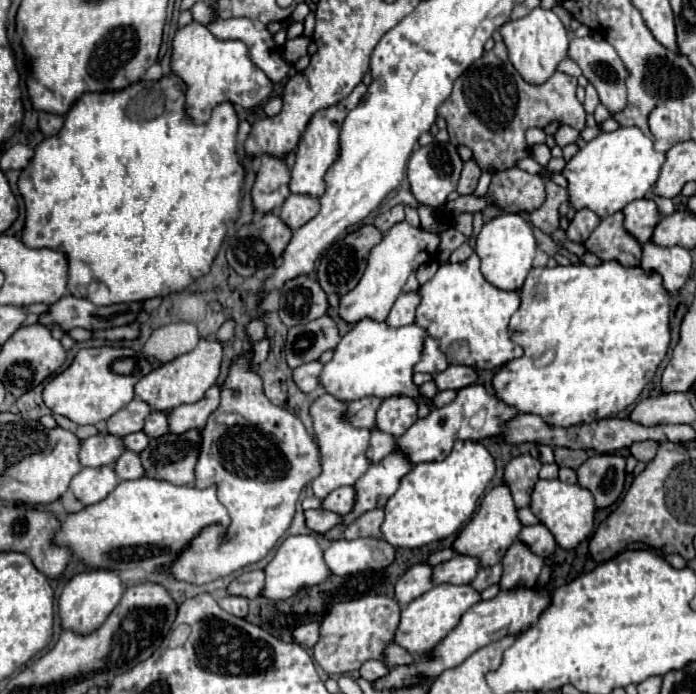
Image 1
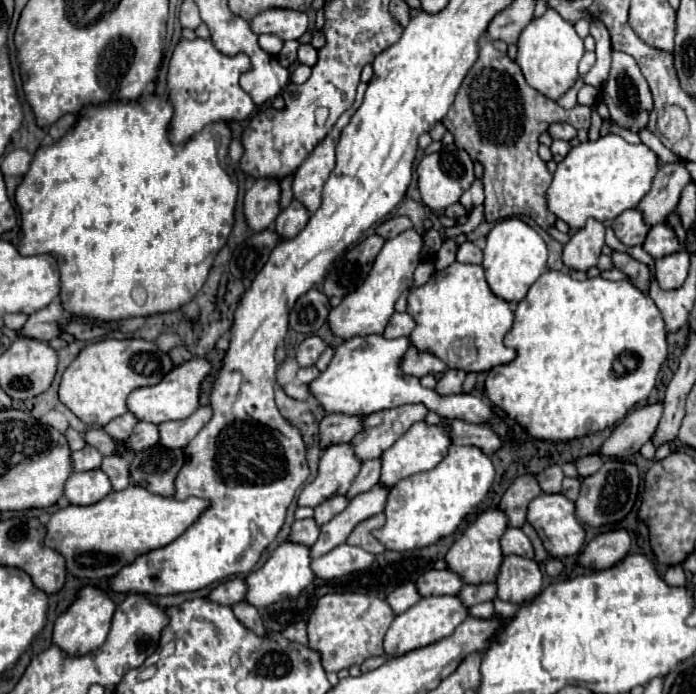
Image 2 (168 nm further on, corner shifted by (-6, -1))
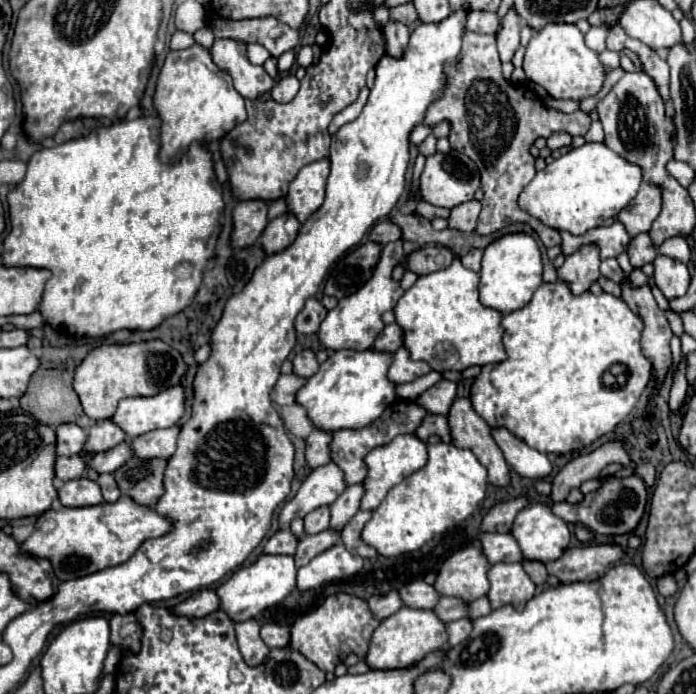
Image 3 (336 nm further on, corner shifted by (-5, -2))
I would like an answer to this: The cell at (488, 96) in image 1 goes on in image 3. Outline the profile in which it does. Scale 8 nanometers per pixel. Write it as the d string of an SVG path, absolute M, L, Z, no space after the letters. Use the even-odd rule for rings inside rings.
M464 32L462 36L462 54L458 56L458 62L454 66L446 66L446 90L442 94L442 98L438 98L438 102L432 102L424 114L422 124L432 128L436 126L442 118L452 122L452 132L450 132L450 146L462 154L466 154L480 170L482 174L482 190L484 190L484 198L482 198L482 212L478 218L478 226L476 232L480 236L488 236L492 232L498 232L510 224L528 224L542 240L542 244L546 248L558 246L560 244L560 234L548 226L544 226L542 222L538 222L536 218L532 218L530 214L526 214L524 210L520 210L518 206L518 194L522 192L522 188L534 178L536 168L534 168L534 156L530 154L530 146L536 142L536 138L544 136L552 136L556 132L566 132L570 136L584 136L590 128L590 116L576 110L574 114L562 114L556 112L548 106L544 106L544 102L534 96L534 92L528 86L518 86L518 84L510 84L504 80L502 76L502 68L500 68L500 58L498 58L498 50L496 50L496 34L490 36L482 36L482 34L474 34L474 32Z

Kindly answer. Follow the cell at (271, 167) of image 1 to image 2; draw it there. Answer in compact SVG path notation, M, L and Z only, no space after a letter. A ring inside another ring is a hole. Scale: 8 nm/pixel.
M261 177L245 193L243 209L247 225L257 233L275 223L281 207L281 181L277 177Z

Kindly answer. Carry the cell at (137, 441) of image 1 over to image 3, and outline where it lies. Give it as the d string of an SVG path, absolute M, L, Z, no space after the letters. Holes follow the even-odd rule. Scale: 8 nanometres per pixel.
M60 424L56 428L56 454L72 456L78 454L84 446L86 432L78 424Z

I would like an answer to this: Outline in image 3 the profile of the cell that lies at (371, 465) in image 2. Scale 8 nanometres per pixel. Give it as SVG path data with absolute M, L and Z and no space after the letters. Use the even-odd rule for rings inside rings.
M356 484L356 486L348 486L340 498L336 502L330 504L330 528L340 532L342 526L360 510L360 500L362 500L362 494L364 494L364 488L362 484Z

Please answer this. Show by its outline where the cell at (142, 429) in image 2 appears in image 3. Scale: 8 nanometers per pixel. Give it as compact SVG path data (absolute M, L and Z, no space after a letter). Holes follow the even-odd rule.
M124 440L120 446L112 448L112 450L108 450L108 452L100 452L100 454L92 456L92 460L86 462L86 470L88 470L88 468L94 468L98 474L102 474L102 472L112 474L112 472L118 470L130 456L132 456L130 444L128 444L128 440Z

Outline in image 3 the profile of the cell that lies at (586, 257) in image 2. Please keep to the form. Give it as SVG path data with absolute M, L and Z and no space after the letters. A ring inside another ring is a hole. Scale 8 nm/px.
M582 246L558 268L558 278L570 284L572 294L584 294L600 278L600 256L596 246Z

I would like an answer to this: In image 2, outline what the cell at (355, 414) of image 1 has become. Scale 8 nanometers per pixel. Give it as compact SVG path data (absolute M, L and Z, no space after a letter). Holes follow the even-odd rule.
M331 413L325 415L319 423L321 447L333 443L349 443L359 431L363 431L363 415L345 415L345 413Z

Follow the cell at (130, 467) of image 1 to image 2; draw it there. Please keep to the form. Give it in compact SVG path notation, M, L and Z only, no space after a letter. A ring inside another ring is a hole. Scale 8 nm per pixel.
M109 455L109 457L103 457L103 465L101 469L109 475L111 483L113 483L113 489L115 491L121 491L129 485L131 477L129 477L129 461L127 457L123 455Z

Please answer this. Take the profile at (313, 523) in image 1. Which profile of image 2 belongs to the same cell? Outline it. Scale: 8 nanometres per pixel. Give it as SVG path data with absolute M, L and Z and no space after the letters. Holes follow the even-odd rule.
M297 519L293 523L293 531L291 531L289 541L313 545L319 539L319 533L321 533L321 527L315 523L315 519Z

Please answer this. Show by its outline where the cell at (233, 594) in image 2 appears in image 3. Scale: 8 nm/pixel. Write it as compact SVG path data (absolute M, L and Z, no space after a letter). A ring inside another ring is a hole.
M198 590L194 592L190 598L186 598L184 602L176 604L174 608L170 608L170 614L182 614L182 616L190 616L190 618L202 618L206 614L212 614L214 610L218 610L220 600L216 596L214 590Z

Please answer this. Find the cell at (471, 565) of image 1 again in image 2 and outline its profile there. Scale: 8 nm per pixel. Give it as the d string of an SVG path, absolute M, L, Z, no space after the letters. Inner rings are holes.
M431 569L417 579L417 589L423 597L429 595L457 595L463 589L463 579L451 569Z

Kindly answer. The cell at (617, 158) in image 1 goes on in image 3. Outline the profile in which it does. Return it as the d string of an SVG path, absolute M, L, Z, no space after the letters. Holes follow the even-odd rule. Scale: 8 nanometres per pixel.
M584 144L580 148L574 148L566 152L564 156L556 158L552 164L548 164L544 170L536 172L534 180L522 190L518 204L522 210L526 210L532 218L538 218L542 224L562 232L570 232L574 236L580 236L596 226L602 226L602 218L616 218L616 214L638 194L638 188L642 184L642 170L630 162L626 162L622 156L606 148L604 144Z

